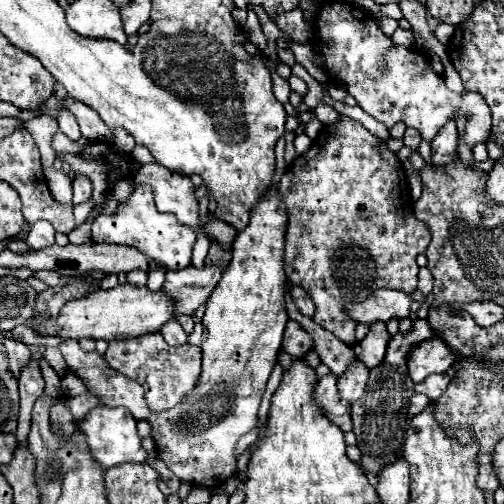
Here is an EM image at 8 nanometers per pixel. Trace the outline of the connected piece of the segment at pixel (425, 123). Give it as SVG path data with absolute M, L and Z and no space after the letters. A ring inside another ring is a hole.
M326 2L316 16L312 42L324 58L330 80L344 86L358 100L358 106L384 126L392 128L396 122L404 122L430 142L448 120L456 120L456 114L462 112L466 118L464 144L474 148L478 142L488 140L492 116L484 98L478 92L456 94L448 90L444 78L432 70L424 50L392 44L362 8L346 2ZM382 64L384 70L380 70Z

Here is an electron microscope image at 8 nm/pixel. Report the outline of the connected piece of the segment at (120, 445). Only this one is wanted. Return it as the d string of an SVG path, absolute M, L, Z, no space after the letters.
M98 406L88 416L84 416L80 428L86 434L92 456L104 468L112 468L112 466L124 464L124 462L146 462L146 458L148 458L148 452L144 450L142 438L138 436L138 430L136 430L136 420L132 418L132 414L126 408Z

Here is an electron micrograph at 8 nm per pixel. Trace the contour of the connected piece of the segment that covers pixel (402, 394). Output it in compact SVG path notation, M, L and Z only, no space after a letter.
M414 320L412 330L402 334L398 332L396 336L390 338L388 342L388 350L386 350L386 358L384 364L376 366L374 370L370 370L370 378L366 382L366 392L364 396L352 404L352 432L356 434L358 440L358 448L362 452L360 458L360 468L362 472L372 472L372 474L380 474L384 466L396 462L398 450L402 448L404 436L406 436L406 418L408 418L408 408L410 408L410 398L414 396L414 382L408 374L408 356L412 352L412 348L416 346L416 342L422 342L426 338L432 338L432 324L428 320Z

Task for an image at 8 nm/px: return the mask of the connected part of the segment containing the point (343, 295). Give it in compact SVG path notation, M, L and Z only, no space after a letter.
M340 116L338 122L324 126L310 150L286 168L280 180L280 194L288 208L284 254L288 280L310 294L316 306L312 320L352 346L356 342L354 330L358 322L348 316L348 306L364 302L376 288L414 292L418 284L416 256L426 252L432 238L430 228L412 212L414 202L408 192L402 162L388 148L388 140L374 136L356 120Z

